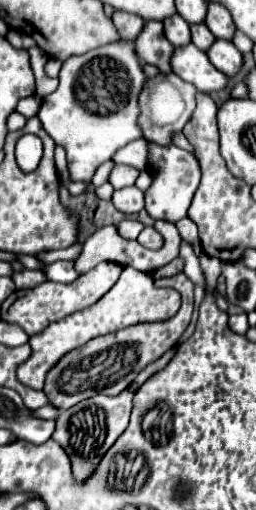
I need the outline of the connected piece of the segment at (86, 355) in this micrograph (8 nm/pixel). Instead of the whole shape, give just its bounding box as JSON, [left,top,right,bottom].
[45,275,193,411]

